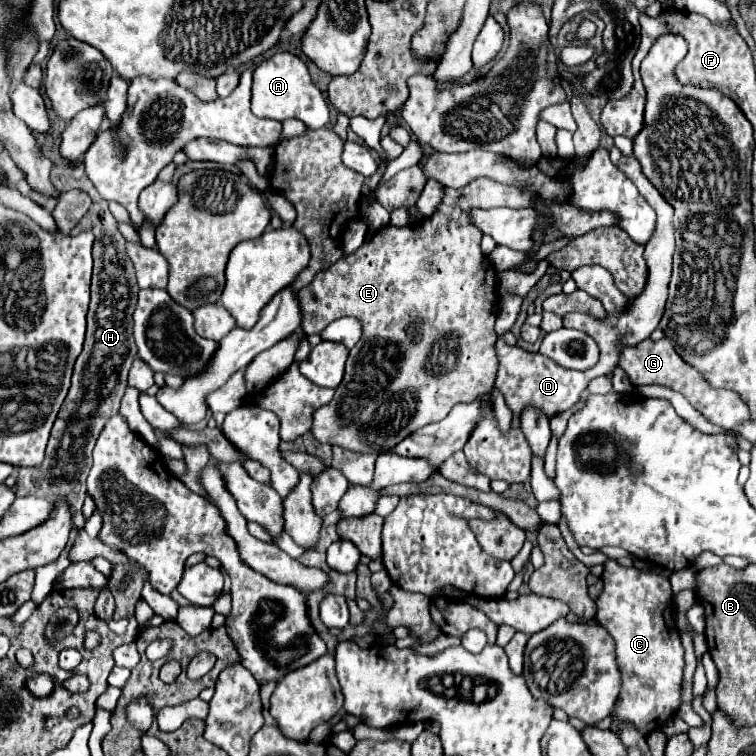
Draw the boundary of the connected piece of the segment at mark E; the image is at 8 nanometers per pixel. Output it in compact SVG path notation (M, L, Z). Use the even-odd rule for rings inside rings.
M476 178L460 190L446 188L432 216L412 226L380 228L370 242L364 242L354 254L340 258L334 266L316 274L316 278L300 290L300 326L308 336L322 332L332 320L342 316L358 316L364 328L362 340L350 350L344 380L336 388L332 402L314 412L312 434L318 442L354 452L380 454L394 448L418 428L446 418L452 406L472 402L494 388L498 370L494 350L498 272L490 266L486 254L482 254L482 232L468 220L468 212L474 206L530 208L532 202L534 198L528 190L500 184L492 178Z

